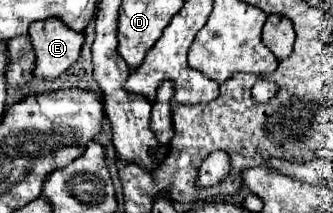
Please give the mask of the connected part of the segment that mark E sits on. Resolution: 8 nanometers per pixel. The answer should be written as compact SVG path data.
M57 17L31 23L29 35L37 55L37 79L57 79L63 75L79 59L85 43L85 33L69 29Z

